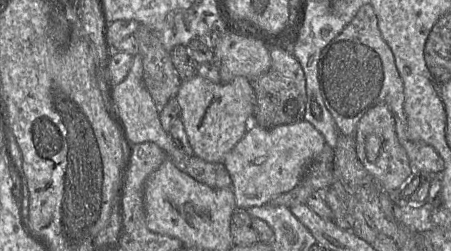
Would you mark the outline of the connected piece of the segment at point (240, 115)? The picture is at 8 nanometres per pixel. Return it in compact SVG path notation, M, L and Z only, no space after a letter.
M198 74L187 81L182 81L176 94L186 134L195 156L207 162L222 162L228 152L243 138L253 121L255 92L251 81L244 76L237 76L229 83L213 83Z

